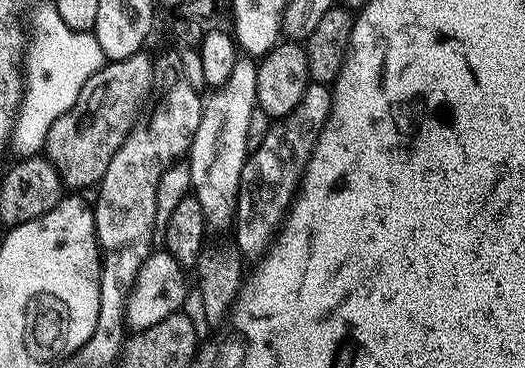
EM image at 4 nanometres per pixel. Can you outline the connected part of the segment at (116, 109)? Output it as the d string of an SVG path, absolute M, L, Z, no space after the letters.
M147 53L104 62L103 68L85 81L73 106L53 121L47 134L45 158L59 172L64 188L79 193L82 187L94 188L102 183L113 153L125 141L150 90L152 62L152 56Z

